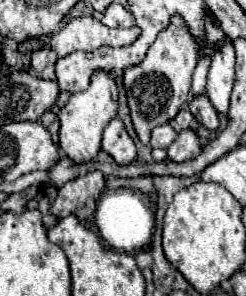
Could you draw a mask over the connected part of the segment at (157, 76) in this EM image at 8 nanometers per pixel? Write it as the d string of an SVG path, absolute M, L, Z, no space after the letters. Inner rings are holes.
M173 17L169 29L157 35L157 41L149 47L145 59L129 69L125 69L123 83L127 89L127 101L131 109L131 119L135 131L143 145L149 145L149 133L153 127L167 123L177 115L177 111L187 103L191 89L191 75L197 65L197 39L189 29L185 29L185 21L181 17Z

